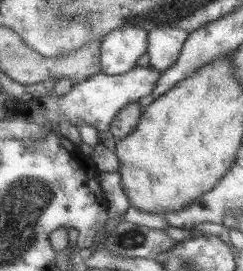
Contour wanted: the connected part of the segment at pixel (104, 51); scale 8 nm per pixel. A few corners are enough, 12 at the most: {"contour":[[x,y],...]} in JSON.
{"contour":[[129,25],[100,42],[101,72],[129,72],[147,52],[148,30]]}

